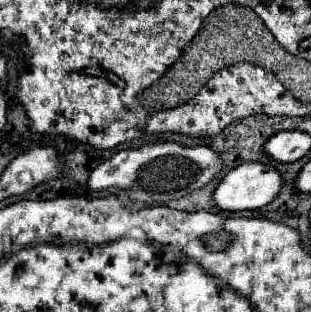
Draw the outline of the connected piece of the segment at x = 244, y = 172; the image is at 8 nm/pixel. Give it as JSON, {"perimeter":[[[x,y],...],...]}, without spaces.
{"perimeter":[[[244,162],[230,170],[214,192],[222,210],[256,210],[270,204],[282,190],[282,174],[262,162]]]}

